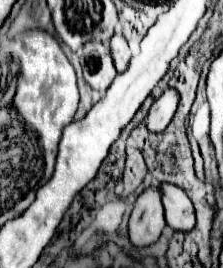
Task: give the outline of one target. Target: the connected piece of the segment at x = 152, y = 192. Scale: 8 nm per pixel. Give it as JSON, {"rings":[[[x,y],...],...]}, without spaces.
{"rings":[[[158,183],[144,189],[132,209],[130,215],[130,241],[136,247],[148,247],[158,241],[162,229],[166,227],[164,209],[162,209],[162,189]]]}

